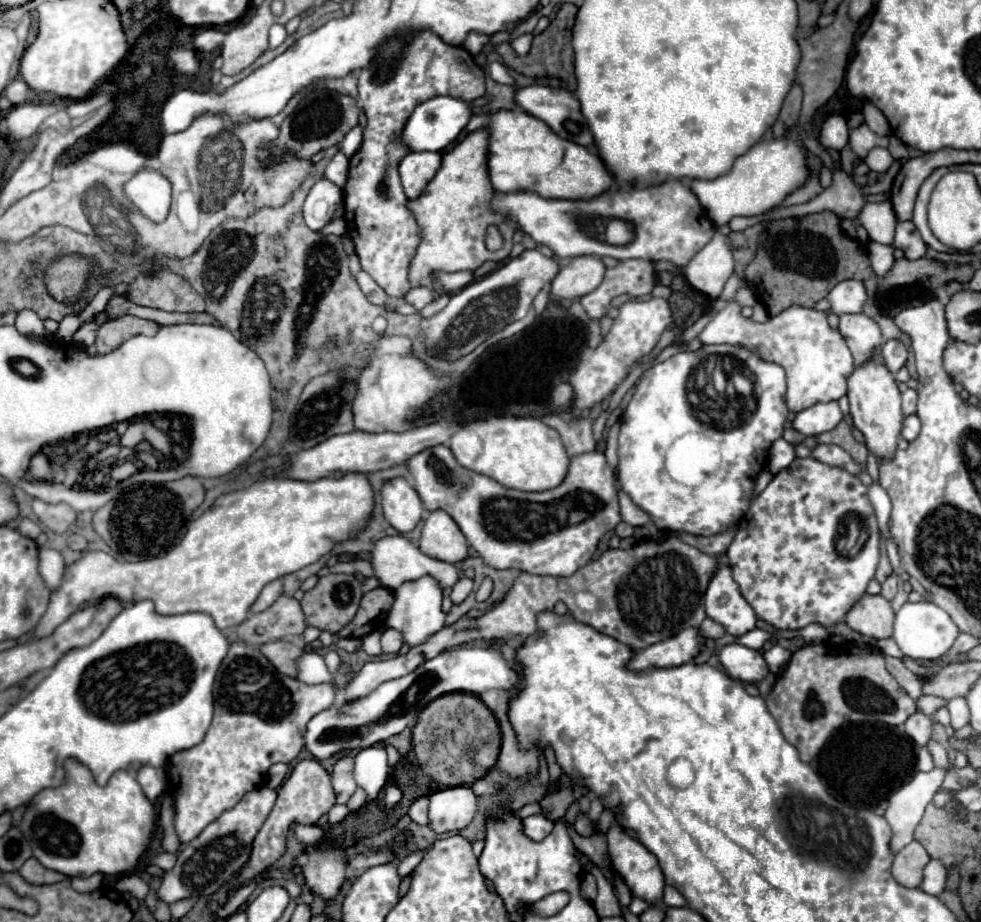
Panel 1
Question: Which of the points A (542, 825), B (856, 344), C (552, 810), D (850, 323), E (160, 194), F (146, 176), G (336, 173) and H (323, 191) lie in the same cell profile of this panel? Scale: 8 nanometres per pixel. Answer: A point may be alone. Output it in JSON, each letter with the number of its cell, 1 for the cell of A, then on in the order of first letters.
{"A":1,"B":2,"C":3,"D":2,"E":4,"F":4,"G":5,"H":6}

